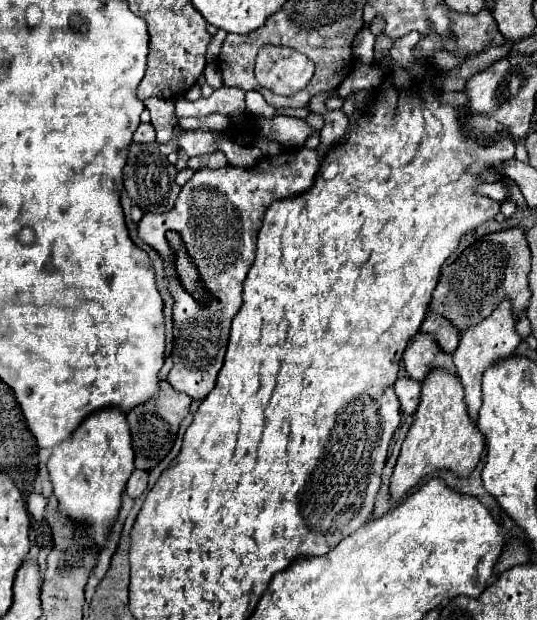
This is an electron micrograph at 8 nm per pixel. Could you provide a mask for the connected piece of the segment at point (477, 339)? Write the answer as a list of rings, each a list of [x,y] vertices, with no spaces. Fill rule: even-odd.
[[[502,301],[502,305],[496,311],[492,311],[490,317],[486,317],[482,323],[470,327],[468,331],[464,331],[464,335],[460,335],[460,345],[452,353],[456,371],[458,371],[458,379],[464,387],[464,401],[466,401],[466,407],[468,407],[468,415],[470,415],[472,421],[478,419],[478,411],[480,411],[480,405],[482,405],[482,391],[480,391],[482,373],[488,367],[492,367],[494,363],[510,357],[520,343],[520,335],[516,333],[514,325],[516,325],[516,319],[512,315],[510,301]]]

